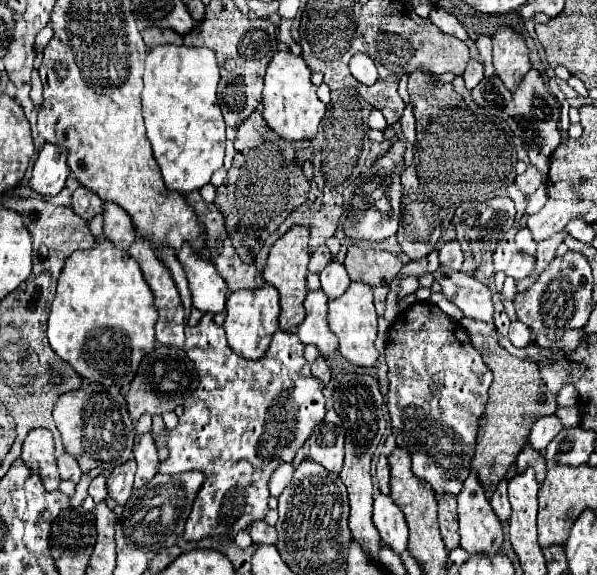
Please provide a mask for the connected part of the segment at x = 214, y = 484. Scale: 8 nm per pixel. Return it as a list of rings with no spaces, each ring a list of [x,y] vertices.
[[[204,314],[198,326],[194,326],[194,328],[186,326],[184,352],[186,352],[186,356],[194,362],[194,368],[196,368],[200,380],[198,380],[196,392],[192,392],[192,396],[184,402],[184,414],[180,416],[178,426],[168,432],[168,450],[170,450],[170,454],[168,454],[168,458],[166,458],[164,462],[160,462],[160,472],[162,472],[162,474],[180,474],[180,472],[188,472],[188,470],[194,470],[194,468],[200,468],[200,470],[206,474],[206,482],[204,482],[204,486],[200,488],[200,492],[198,492],[198,496],[196,496],[196,500],[194,500],[192,512],[190,512],[190,516],[188,516],[188,520],[186,520],[184,538],[186,538],[188,542],[198,542],[198,540],[202,540],[204,536],[228,536],[228,538],[234,538],[240,530],[246,530],[252,522],[262,520],[262,518],[268,514],[268,510],[270,510],[270,508],[268,508],[268,498],[270,498],[268,480],[270,480],[272,472],[274,472],[282,462],[292,462],[292,460],[294,460],[298,448],[308,440],[308,436],[312,434],[314,426],[316,426],[318,422],[322,422],[322,420],[324,420],[324,414],[326,414],[326,408],[324,408],[326,398],[324,398],[324,394],[322,394],[324,384],[320,384],[320,380],[316,380],[316,378],[312,376],[310,364],[308,364],[306,358],[304,358],[304,344],[300,342],[300,338],[298,338],[296,334],[288,334],[288,332],[280,332],[280,330],[278,330],[278,332],[274,334],[274,340],[272,340],[272,344],[270,344],[266,356],[264,356],[262,360],[246,360],[246,358],[242,358],[242,356],[238,356],[238,354],[232,352],[232,348],[230,348],[228,342],[226,342],[224,328],[218,326],[218,324],[214,324],[212,318],[214,318],[212,314]]]

